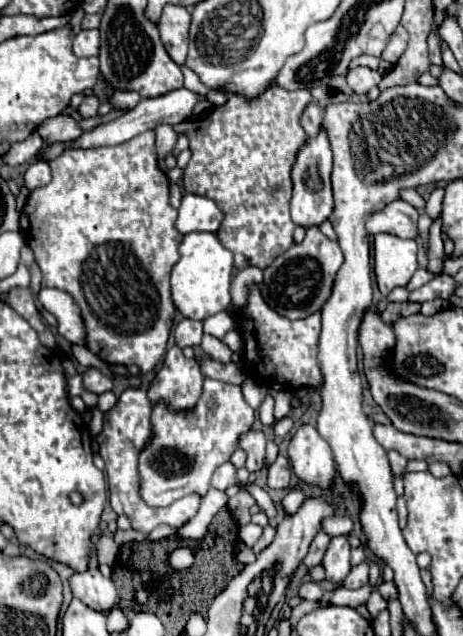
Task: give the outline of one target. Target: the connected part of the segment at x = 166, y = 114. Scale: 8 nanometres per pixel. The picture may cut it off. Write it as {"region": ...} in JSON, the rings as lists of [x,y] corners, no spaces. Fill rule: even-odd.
{"region":[[[177,89],[177,91],[171,91],[169,95],[161,95],[157,99],[141,99],[141,103],[123,113],[121,117],[117,117],[115,121],[111,123],[105,123],[105,125],[99,125],[97,129],[93,131],[85,131],[81,133],[77,139],[71,139],[71,141],[63,141],[63,143],[49,143],[45,145],[41,151],[39,151],[39,159],[41,161],[51,161],[55,159],[57,155],[61,155],[65,149],[93,149],[93,147],[109,147],[109,145],[119,145],[119,143],[125,143],[129,139],[133,139],[135,135],[143,133],[143,131],[149,131],[161,123],[169,123],[169,125],[177,125],[181,121],[185,121],[189,115],[191,115],[191,109],[197,105],[197,101],[203,101],[205,97],[203,95],[197,95],[193,91],[187,91],[187,89]]]}

